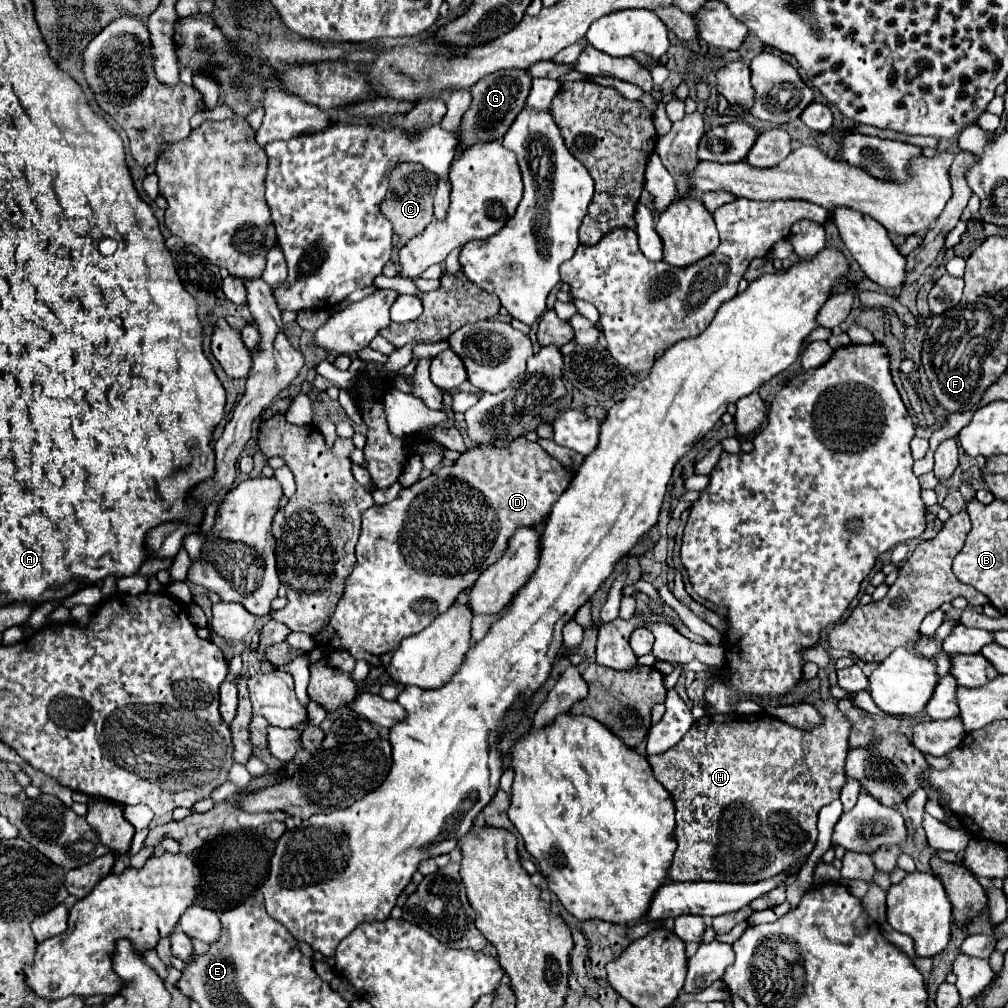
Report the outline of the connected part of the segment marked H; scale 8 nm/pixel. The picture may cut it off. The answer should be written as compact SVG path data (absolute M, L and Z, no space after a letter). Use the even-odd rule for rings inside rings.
M827 700L815 702L815 708L819 708L819 712L823 714L825 724L817 726L813 730L799 730L799 728L789 726L787 722L767 716L767 714L751 714L751 716L743 716L743 714L709 716L707 714L693 722L691 730L681 738L681 742L677 746L673 746L671 750L667 750L663 754L647 756L655 778L667 788L667 792L673 798L675 810L677 810L677 826L675 826L677 850L675 850L673 862L669 866L669 870L673 870L673 880L721 880L723 872L717 872L717 870L735 870L737 882L761 882L761 880L769 880L771 876L779 876L793 866L801 868L807 862L807 858L813 852L815 842L817 842L817 814L825 804L839 798L839 792L841 792L843 784L847 782L845 758L847 758L847 748L849 748L847 746L849 720L845 720L845 716L841 716L837 706Z

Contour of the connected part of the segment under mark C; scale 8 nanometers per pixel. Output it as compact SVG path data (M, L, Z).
M405 162L405 164L399 164L391 172L389 192L381 204L381 212L383 212L383 216L387 216L393 222L395 234L401 240L411 240L411 238L419 236L425 230L425 226L435 218L433 216L435 188L437 188L437 176L433 176L433 172L429 172L421 164Z

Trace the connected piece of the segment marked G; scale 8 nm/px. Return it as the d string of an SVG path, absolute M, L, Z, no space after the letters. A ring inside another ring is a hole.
M509 70L509 72L495 72L485 78L481 78L473 88L473 102L471 108L465 112L461 122L461 148L467 148L475 142L487 142L487 140L503 140L505 132L517 118L517 114L523 110L525 100L529 96L531 88L531 74L529 70Z

